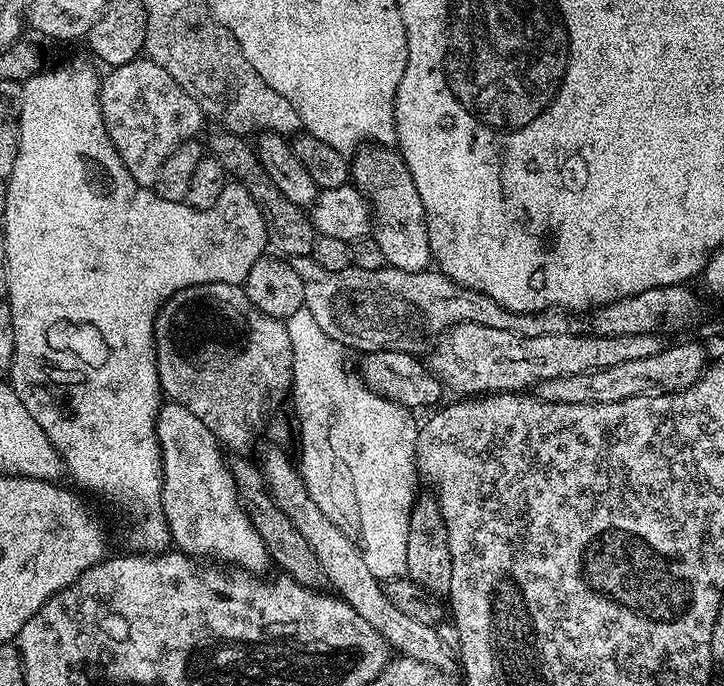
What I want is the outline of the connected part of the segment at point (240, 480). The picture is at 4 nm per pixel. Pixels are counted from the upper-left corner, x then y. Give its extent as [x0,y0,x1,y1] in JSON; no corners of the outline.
[228,458,322,586]

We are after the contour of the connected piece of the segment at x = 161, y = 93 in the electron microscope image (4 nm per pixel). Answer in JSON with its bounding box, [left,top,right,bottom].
[100,59,205,185]

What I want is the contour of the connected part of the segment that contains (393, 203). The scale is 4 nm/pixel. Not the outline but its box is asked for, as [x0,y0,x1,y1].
[350,146,433,272]

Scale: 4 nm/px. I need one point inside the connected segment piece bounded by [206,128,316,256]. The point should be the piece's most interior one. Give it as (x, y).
(289, 229)

